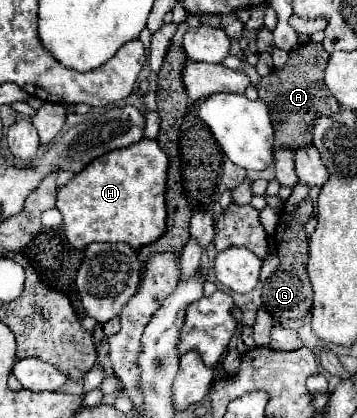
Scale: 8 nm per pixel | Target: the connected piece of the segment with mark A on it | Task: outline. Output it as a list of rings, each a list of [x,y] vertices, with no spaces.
[[[303,42],[295,48],[297,52],[289,52],[289,58],[283,68],[273,70],[269,76],[261,78],[255,86],[259,98],[269,106],[273,130],[275,130],[275,148],[291,148],[297,150],[301,146],[311,144],[311,122],[317,114],[335,114],[339,112],[339,104],[335,104],[333,96],[327,92],[323,84],[323,68],[327,66],[329,54],[321,44]]]

